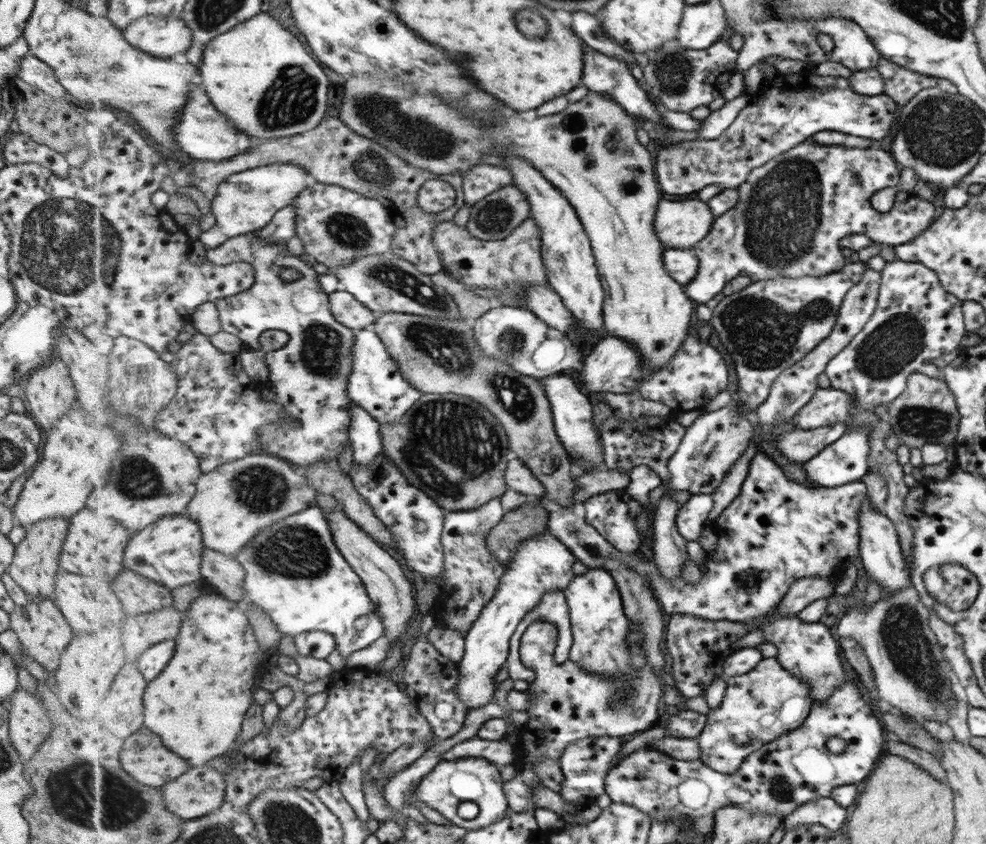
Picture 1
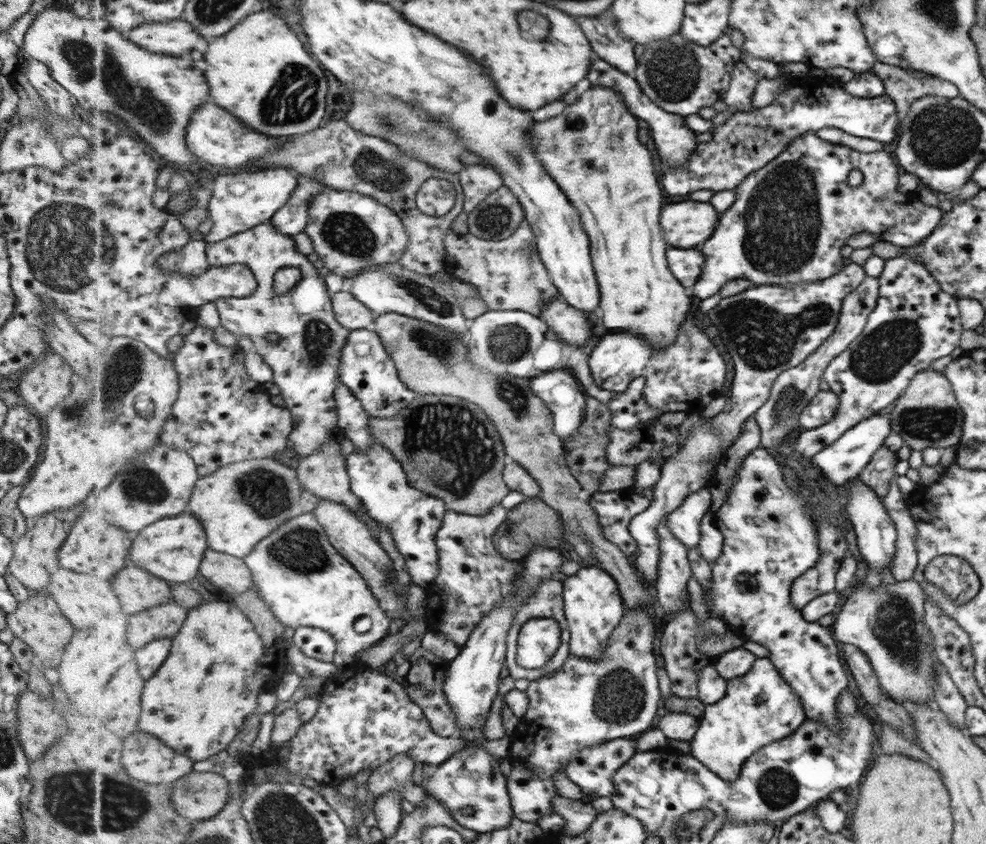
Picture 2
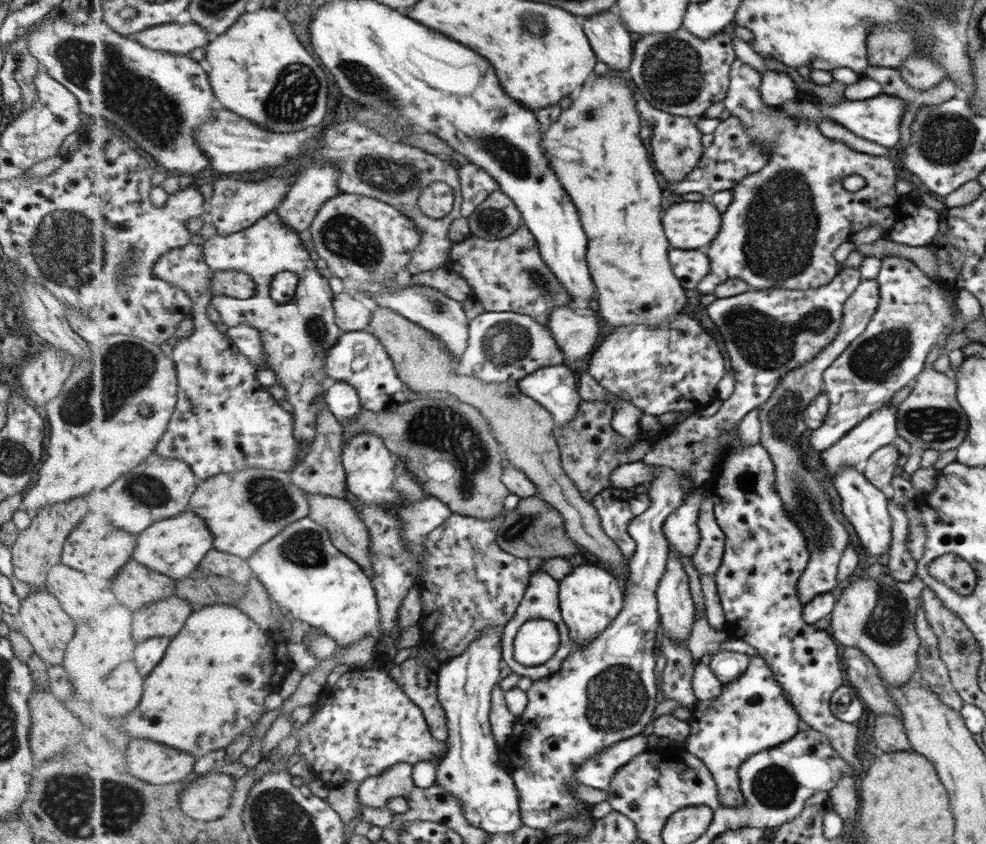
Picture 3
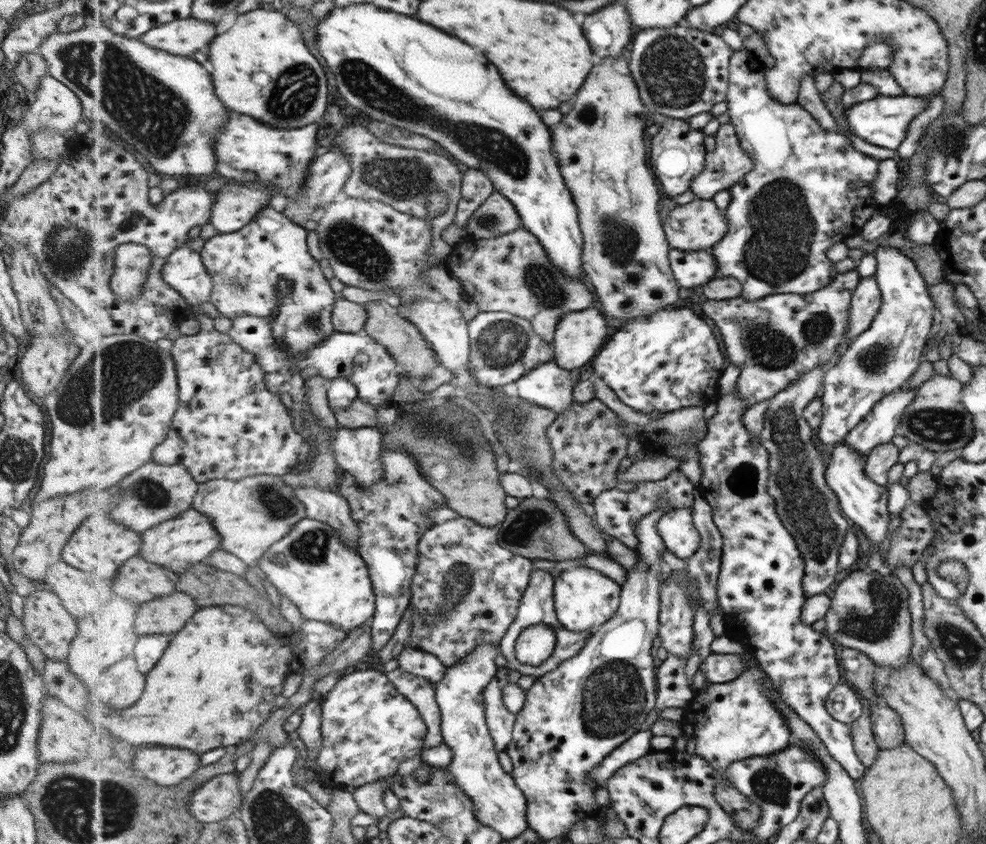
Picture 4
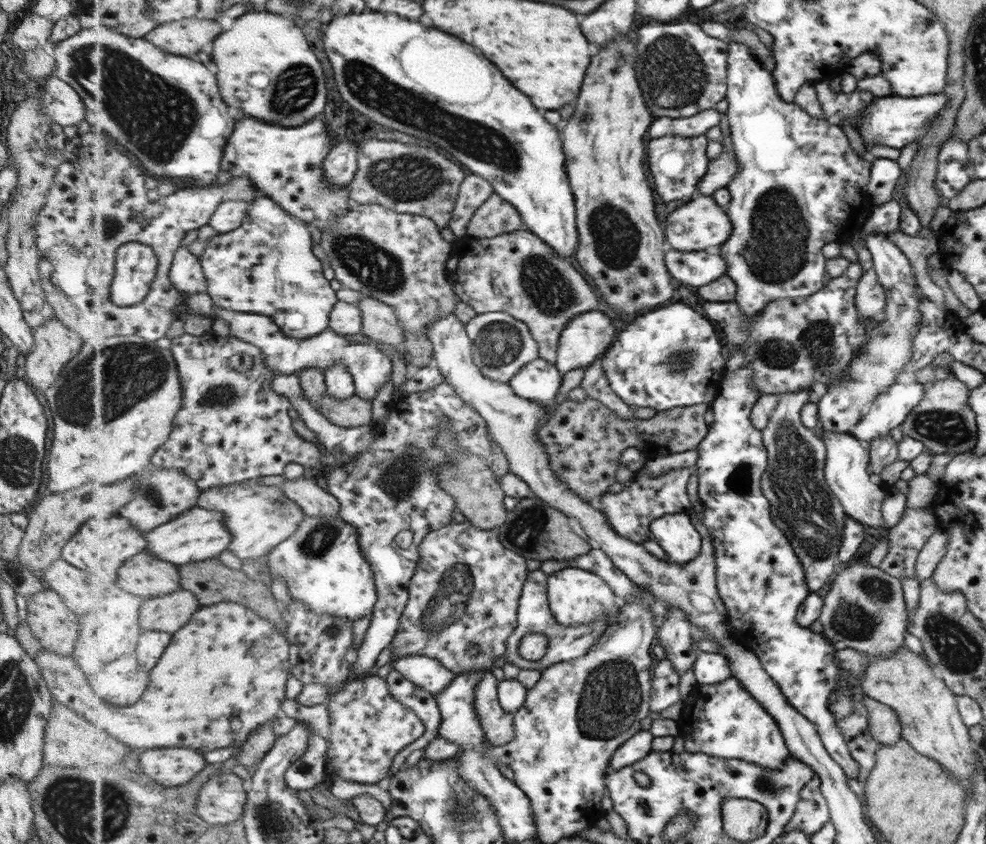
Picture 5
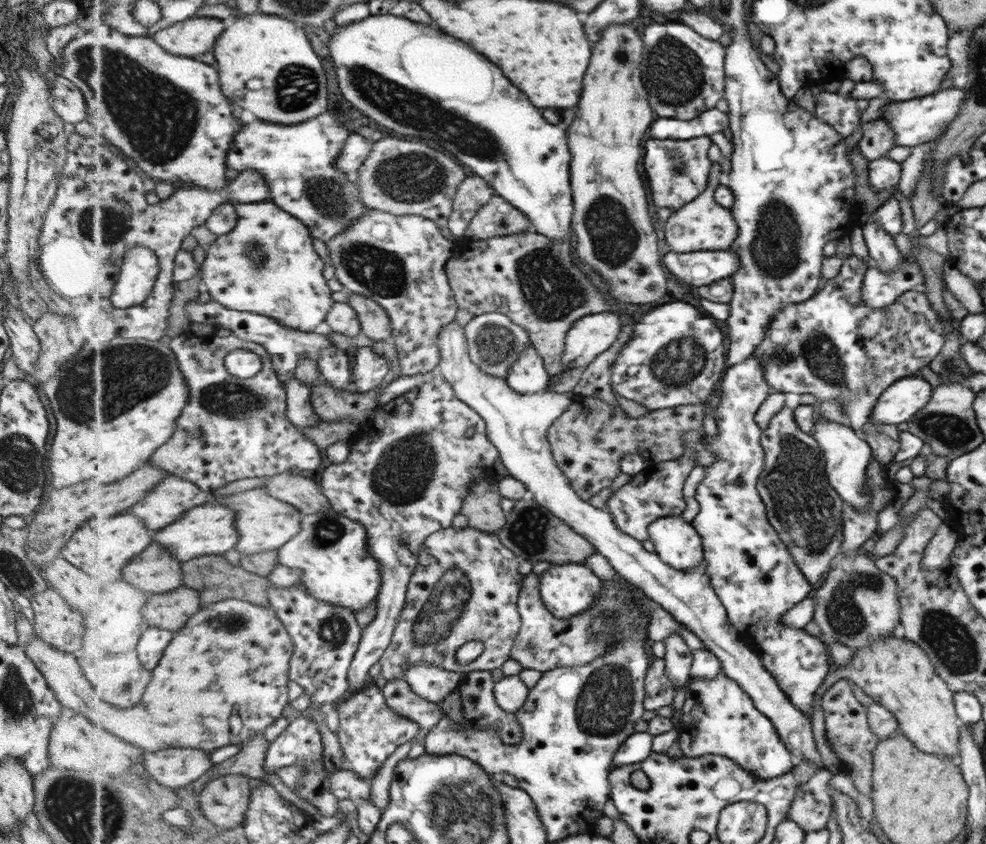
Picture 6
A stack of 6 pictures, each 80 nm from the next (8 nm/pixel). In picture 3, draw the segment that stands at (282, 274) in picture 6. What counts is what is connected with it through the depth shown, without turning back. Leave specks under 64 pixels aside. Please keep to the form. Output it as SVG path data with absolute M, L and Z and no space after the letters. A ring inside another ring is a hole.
M278 212L269 213L268 216L261 218L255 225L239 232L228 234L227 236L212 236L203 245L206 263L217 273L224 270L235 270L245 272L256 282L256 291L251 298L235 298L226 294L214 296L212 304L221 313L222 322L228 328L235 326L253 326L261 331L264 347L268 354L268 364L278 374L278 384L286 390L286 400L293 406L294 430L296 437L302 442L306 451L316 440L320 432L319 426L320 410L328 408L325 395L327 390L323 388L323 380L329 377L326 373L325 357L328 350L336 345L336 342L343 336L343 330L337 325L336 310L334 300L336 294L329 286L329 280L319 274L321 262L313 260L309 256L308 243L301 240L299 232L290 228L283 222ZM279 272L294 272L299 278L295 296L286 304L277 304L271 298L271 282L275 274Z

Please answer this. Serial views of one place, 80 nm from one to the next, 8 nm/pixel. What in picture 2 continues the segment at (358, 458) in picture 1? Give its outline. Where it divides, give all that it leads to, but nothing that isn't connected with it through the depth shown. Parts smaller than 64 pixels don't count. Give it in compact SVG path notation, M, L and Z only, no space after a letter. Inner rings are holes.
M339 382L336 388L336 403L338 408L338 426L355 445L355 451L365 452L370 449L370 446L377 441L373 433L370 431L370 413L368 413L362 402L355 396L355 393L343 382Z

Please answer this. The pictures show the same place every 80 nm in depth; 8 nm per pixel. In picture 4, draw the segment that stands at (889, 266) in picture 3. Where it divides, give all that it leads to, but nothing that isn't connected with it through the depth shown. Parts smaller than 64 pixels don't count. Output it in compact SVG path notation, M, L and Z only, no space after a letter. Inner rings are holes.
M879 245L871 252L876 258L873 275L882 298L877 315L867 330L847 344L836 364L824 369L823 394L820 397L823 405L817 434L825 446L845 440L848 433L871 412L872 406L899 388L899 384L915 372L919 360L923 360L925 340L931 338L935 324L933 302L927 296L920 271L915 270L909 257L897 249Z

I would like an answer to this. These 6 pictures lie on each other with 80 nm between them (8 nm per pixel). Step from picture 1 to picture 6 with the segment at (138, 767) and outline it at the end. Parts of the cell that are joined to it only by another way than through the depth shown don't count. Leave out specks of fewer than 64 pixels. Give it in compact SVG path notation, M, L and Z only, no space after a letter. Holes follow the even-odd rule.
M186 748L146 753L142 764L149 776L170 793L176 788L189 788L214 766L210 752Z

